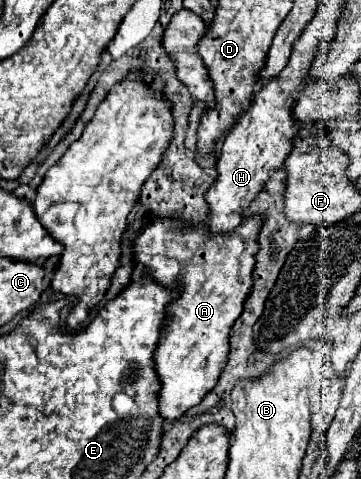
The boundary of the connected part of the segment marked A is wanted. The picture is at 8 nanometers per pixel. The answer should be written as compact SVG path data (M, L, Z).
M162 218L148 224L134 240L134 262L142 264L158 284L180 290L180 296L166 308L166 326L154 352L160 380L158 412L166 422L176 422L188 408L200 404L226 366L228 334L252 288L260 224L258 218L248 218L230 234L210 236L208 230Z

